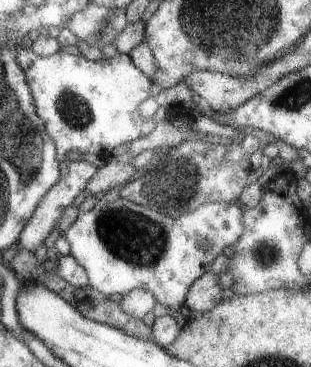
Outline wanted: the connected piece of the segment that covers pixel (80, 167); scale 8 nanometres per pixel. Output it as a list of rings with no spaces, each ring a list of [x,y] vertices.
[[[72,158],[68,162],[65,174],[61,177],[55,187],[51,189],[50,193],[42,199],[42,203],[30,219],[26,229],[22,231],[18,246],[33,252],[41,245],[41,243],[50,243],[49,235],[52,235],[51,231],[56,229],[59,218],[63,215],[63,211],[71,206],[71,203],[75,201],[75,197],[77,197],[83,189],[86,189],[86,187],[89,186],[90,181],[97,175],[100,169],[101,167],[97,168],[93,163],[89,163],[86,160]]]

